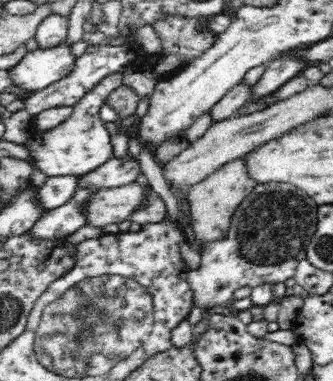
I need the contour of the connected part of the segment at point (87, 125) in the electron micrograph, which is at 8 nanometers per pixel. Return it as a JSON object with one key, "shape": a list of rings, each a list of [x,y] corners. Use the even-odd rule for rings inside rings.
{"shape":[[[113,73],[98,81],[94,88],[88,89],[84,96],[73,106],[73,113],[52,130],[34,129],[30,137],[24,142],[28,151],[31,165],[46,176],[74,176],[81,177],[102,166],[113,157],[110,132],[105,123],[100,119],[98,112],[105,104],[106,97],[119,86],[122,86],[122,73]]]}

